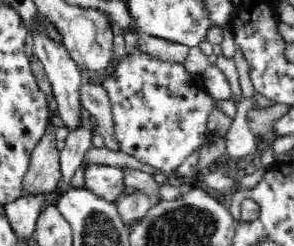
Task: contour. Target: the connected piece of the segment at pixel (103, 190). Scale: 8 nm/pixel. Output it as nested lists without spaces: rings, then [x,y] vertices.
[[[84,165],[84,181],[86,188],[101,199],[116,203],[125,190],[123,173],[120,167],[114,165]]]

